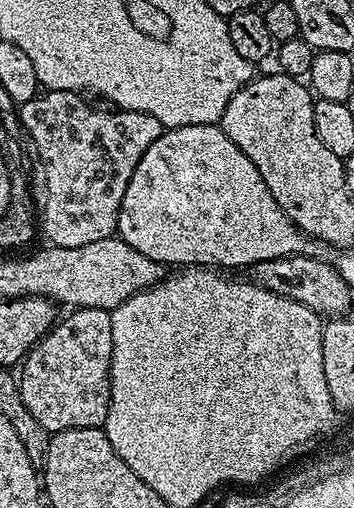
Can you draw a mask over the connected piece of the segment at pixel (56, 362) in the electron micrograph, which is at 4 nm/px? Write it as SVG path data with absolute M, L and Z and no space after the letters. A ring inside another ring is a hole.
M75 308L69 314L31 348L17 377L29 413L51 434L73 428L102 428L110 405L110 312L104 308Z

